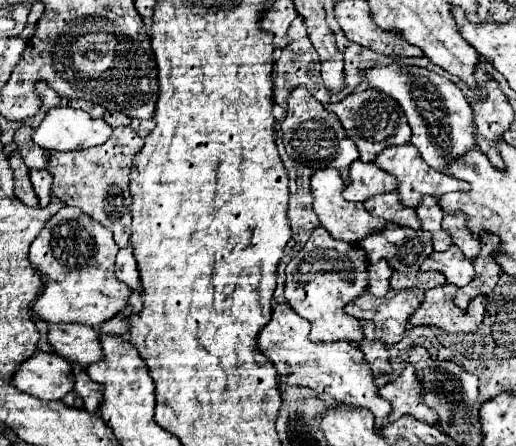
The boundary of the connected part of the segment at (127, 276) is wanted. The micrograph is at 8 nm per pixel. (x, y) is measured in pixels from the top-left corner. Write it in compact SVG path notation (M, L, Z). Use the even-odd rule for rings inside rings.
M130 244L118 252L118 258L116 258L116 276L122 282L126 282L132 290L140 290L140 276L138 276L136 258L132 254L132 246Z

